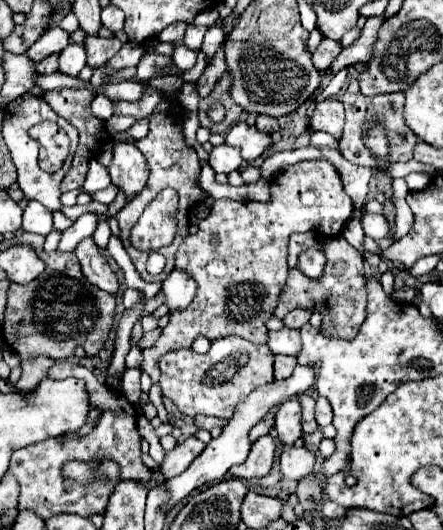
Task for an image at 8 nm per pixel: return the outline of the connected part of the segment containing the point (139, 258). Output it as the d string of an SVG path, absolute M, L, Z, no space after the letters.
M173 102L167 110L163 112L155 112L151 118L149 118L149 132L145 138L141 138L135 142L137 148L145 156L149 168L151 168L151 174L149 174L149 182L147 182L147 188L143 188L143 192L135 198L135 200L129 200L123 210L117 212L117 220L119 220L119 228L121 228L121 240L123 240L123 248L127 250L127 254L131 256L137 272L143 276L143 280L147 282L163 282L165 276L173 270L173 258L175 258L175 250L171 250L171 268L165 268L159 276L151 276L147 274L145 270L145 262L147 262L147 256L145 252L139 252L135 248L131 248L131 242L129 242L129 230L135 226L135 222L139 220L139 216L143 214L143 210L147 208L147 204L167 186L175 188L177 194L179 194L179 208L176 213L177 218L177 235L176 235L176 247L183 243L183 240L189 236L189 217L188 212L195 202L199 202L203 198L201 194L201 188L195 184L195 176L199 174L201 166L199 166L199 158L197 158L197 152L195 148L191 148L187 142L185 142L185 136L183 136L183 122L185 122L185 108L179 104L179 102Z

